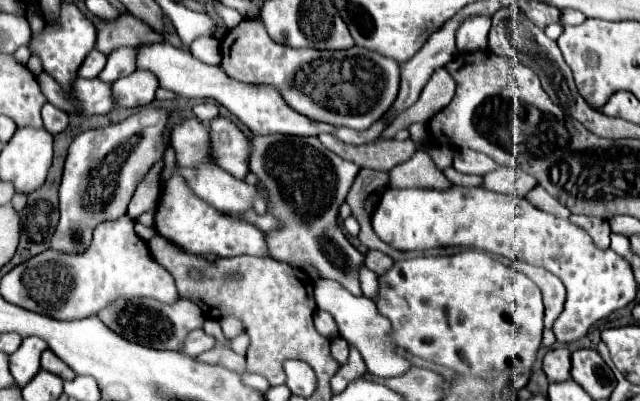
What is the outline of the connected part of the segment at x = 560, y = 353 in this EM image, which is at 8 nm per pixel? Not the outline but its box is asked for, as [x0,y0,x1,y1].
[542,348,572,382]

